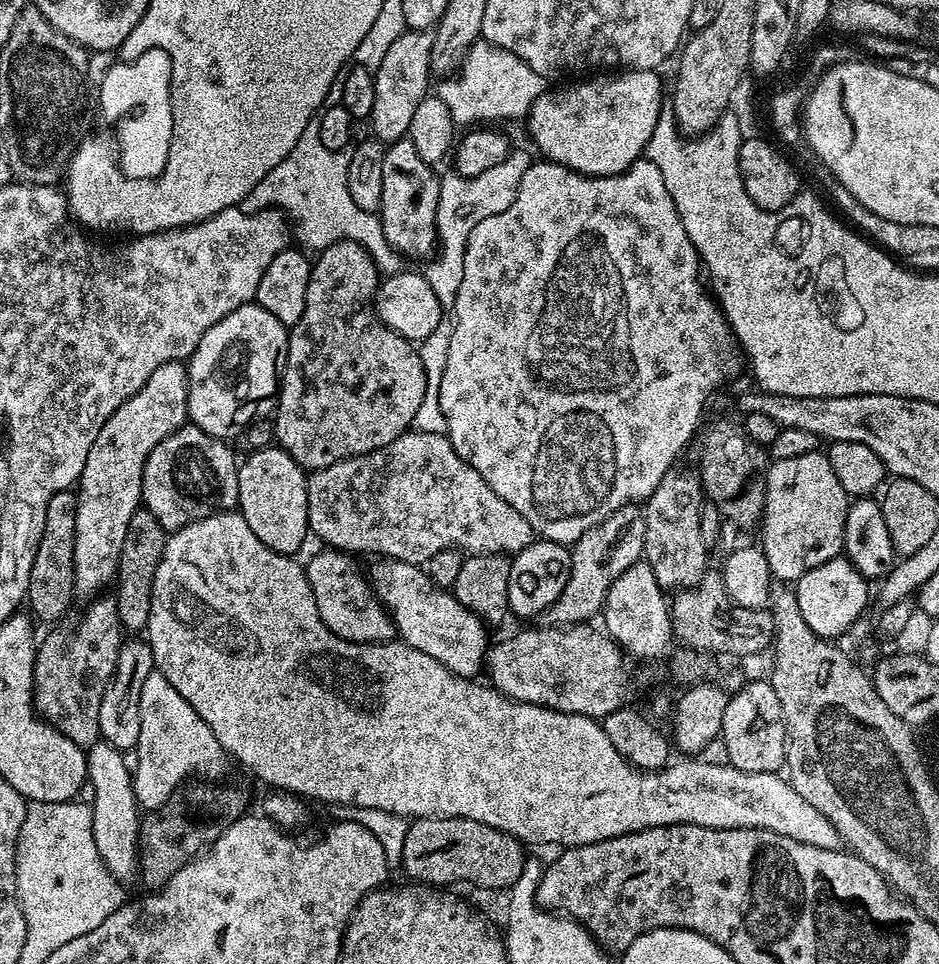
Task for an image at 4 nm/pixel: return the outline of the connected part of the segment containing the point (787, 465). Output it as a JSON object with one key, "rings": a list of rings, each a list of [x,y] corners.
{"rings":[[[823,451],[769,463],[758,544],[764,549],[766,562],[770,562],[770,570],[777,581],[798,581],[802,574],[814,570],[814,566],[835,560],[844,552],[849,503],[849,494],[838,482]]]}

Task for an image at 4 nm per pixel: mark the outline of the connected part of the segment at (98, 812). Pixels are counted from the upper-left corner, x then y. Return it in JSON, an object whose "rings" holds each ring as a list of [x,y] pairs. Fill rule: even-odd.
{"rings":[[[103,742],[95,744],[93,748],[87,749],[88,778],[87,781],[94,784],[95,799],[92,805],[92,829],[94,830],[94,846],[98,846],[98,854],[102,862],[110,870],[110,874],[121,882],[135,877],[138,872],[138,861],[142,847],[142,809],[136,803],[134,786],[132,785],[132,772],[126,770],[122,762],[122,751],[112,747],[111,744]]]}

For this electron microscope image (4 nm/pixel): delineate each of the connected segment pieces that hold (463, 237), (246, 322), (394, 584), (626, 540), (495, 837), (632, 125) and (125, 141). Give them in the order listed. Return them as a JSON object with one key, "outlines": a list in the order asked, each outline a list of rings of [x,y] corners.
{"outlines":[[[[512,150],[508,153],[508,159],[498,162],[498,166],[490,166],[490,170],[477,176],[451,174],[443,177],[440,201],[436,207],[438,247],[427,261],[428,268],[423,269],[423,274],[430,282],[434,294],[438,294],[438,302],[446,310],[451,310],[458,298],[458,285],[462,283],[462,262],[466,258],[466,242],[470,238],[470,230],[474,230],[482,218],[490,218],[490,214],[502,214],[502,210],[514,202],[514,194],[518,194],[518,182],[533,163],[533,157]]],[[[255,302],[244,304],[238,310],[226,314],[222,322],[214,322],[202,342],[187,361],[188,370],[188,420],[197,424],[206,434],[227,441],[228,436],[239,437],[244,429],[255,424],[257,420],[271,417],[276,410],[281,373],[278,365],[288,353],[289,329],[270,310]]],[[[376,558],[371,563],[366,568],[366,575],[376,599],[392,618],[396,636],[411,648],[422,650],[422,654],[430,654],[434,662],[442,662],[442,666],[454,674],[479,677],[490,647],[485,622],[467,609],[449,589],[438,587],[421,565],[387,558]]],[[[627,504],[614,510],[610,518],[586,530],[586,534],[582,534],[582,538],[571,545],[572,573],[566,582],[566,590],[562,590],[560,597],[543,613],[543,623],[548,626],[567,626],[595,621],[595,616],[597,619],[604,611],[610,586],[614,586],[619,576],[642,559],[645,542],[644,509],[636,504]]],[[[417,817],[408,826],[404,849],[402,850],[401,869],[410,876],[411,881],[429,886],[450,886],[455,879],[462,884],[474,884],[480,888],[496,891],[509,889],[521,876],[522,866],[526,859],[525,847],[514,837],[485,823],[474,819],[444,817]]],[[[647,68],[620,70],[617,76],[596,76],[593,80],[580,78],[577,84],[565,88],[549,87],[532,103],[526,123],[536,148],[543,159],[561,164],[581,176],[613,176],[625,172],[635,160],[644,156],[644,148],[654,134],[654,126],[660,117],[660,80],[655,71]]],[[[152,47],[134,60],[114,62],[98,85],[100,108],[116,128],[118,166],[123,175],[152,180],[165,169],[173,136],[171,85],[170,56],[160,47]]]]}

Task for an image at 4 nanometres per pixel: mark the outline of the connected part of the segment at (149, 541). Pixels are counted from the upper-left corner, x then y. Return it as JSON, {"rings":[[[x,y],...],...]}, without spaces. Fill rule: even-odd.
{"rings":[[[137,508],[126,530],[126,537],[122,542],[122,553],[119,554],[119,566],[114,581],[114,595],[120,625],[125,631],[136,634],[145,631],[149,622],[150,594],[153,588],[154,572],[161,560],[162,550],[165,548],[167,535],[164,528],[148,508]]]}

